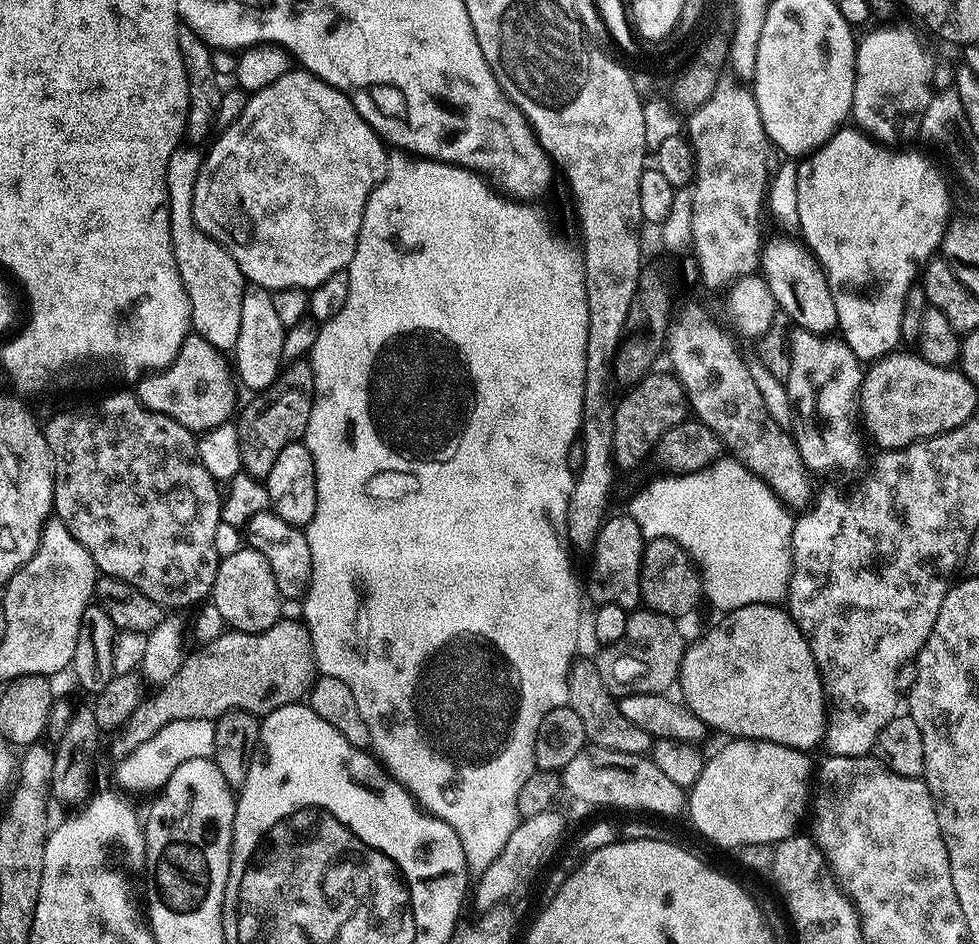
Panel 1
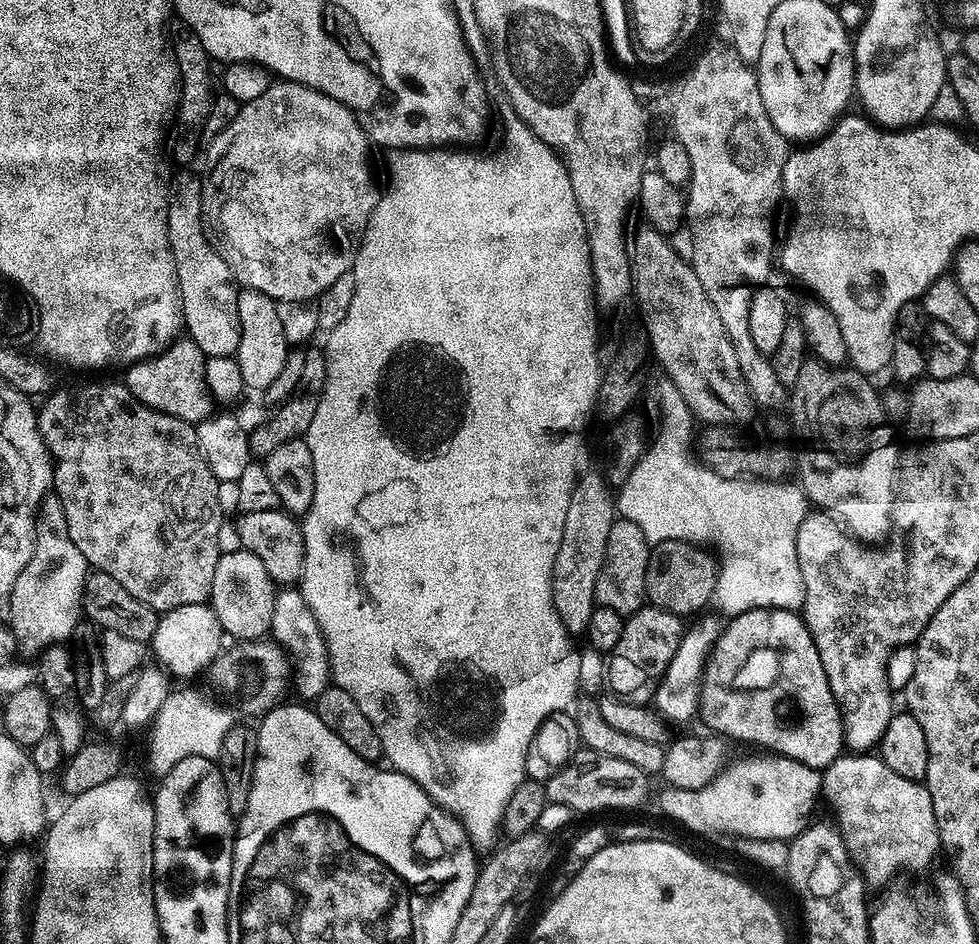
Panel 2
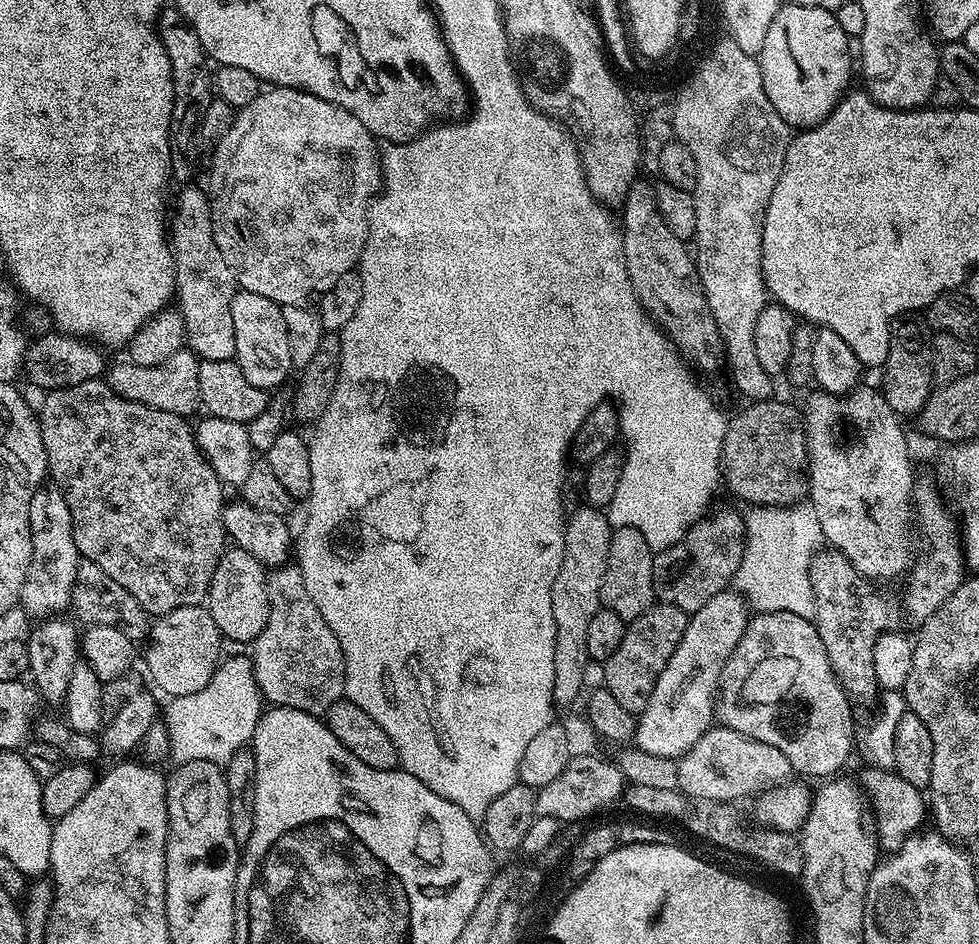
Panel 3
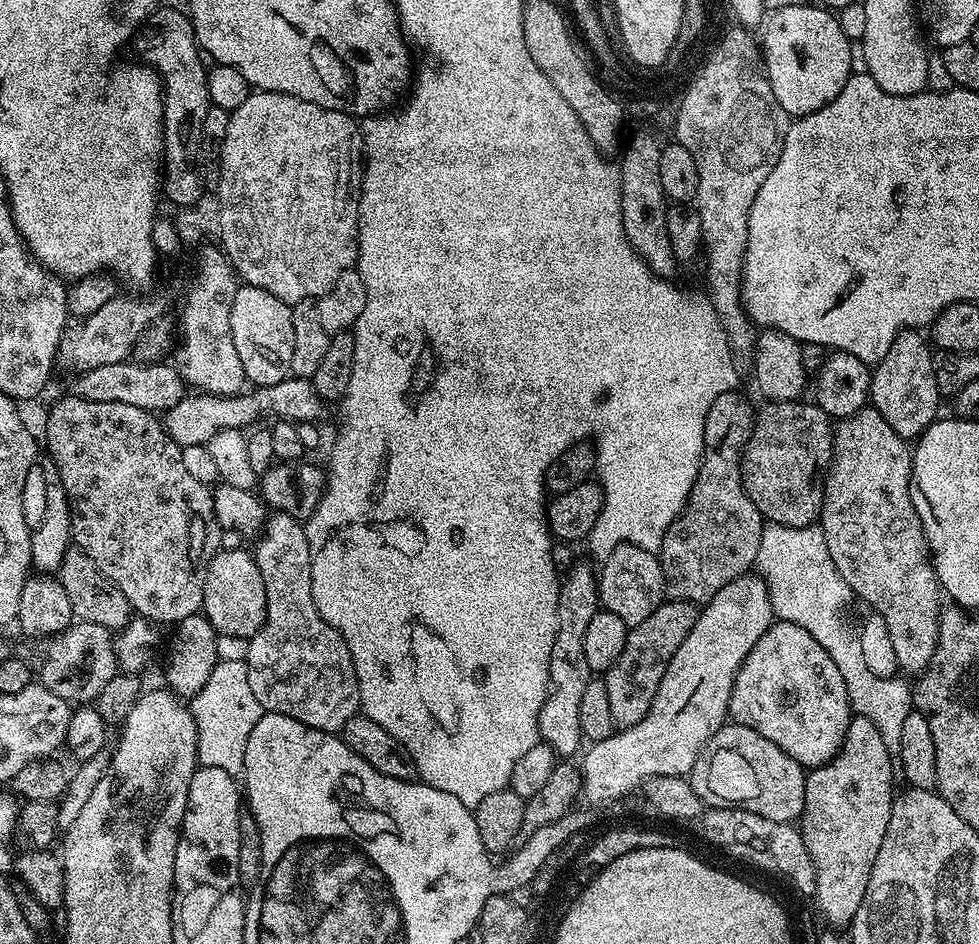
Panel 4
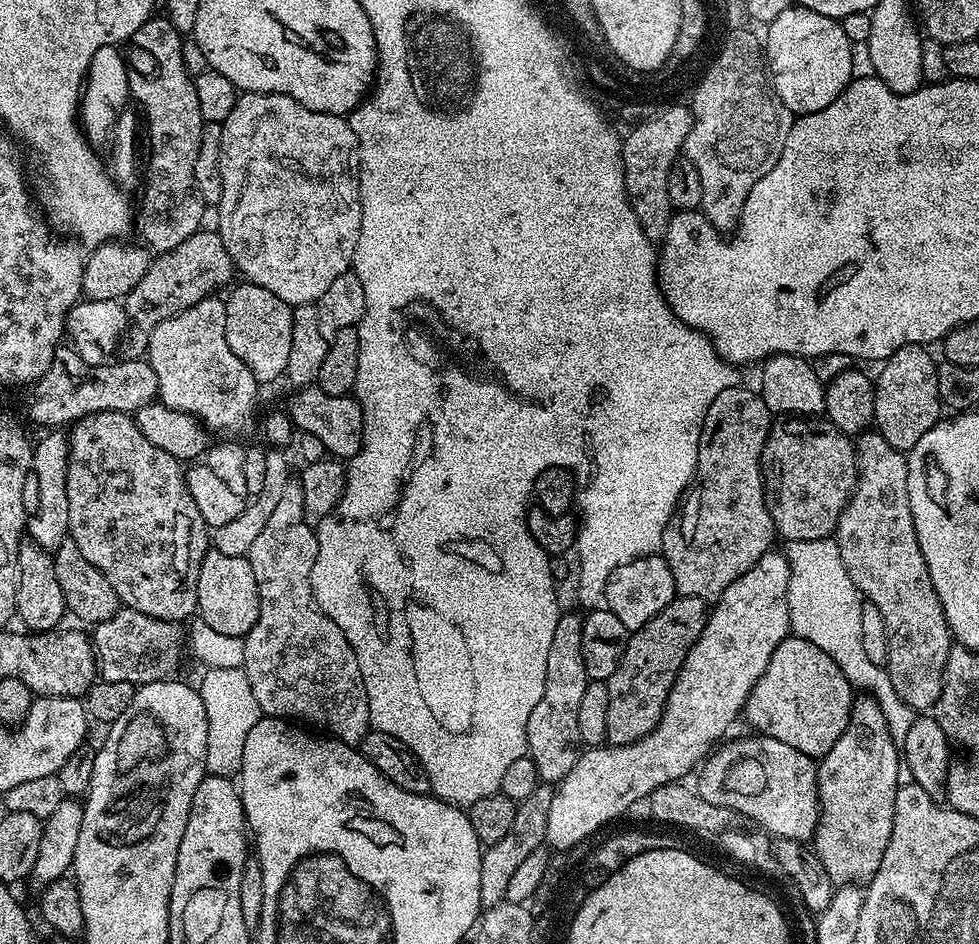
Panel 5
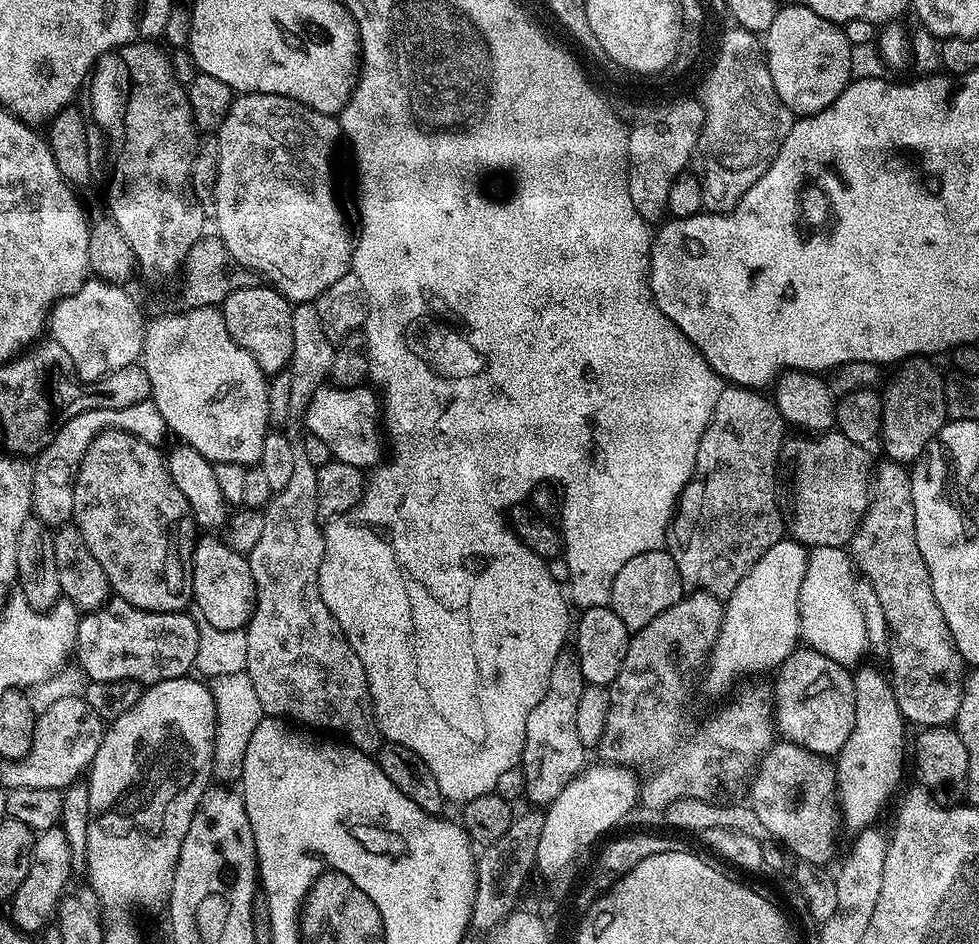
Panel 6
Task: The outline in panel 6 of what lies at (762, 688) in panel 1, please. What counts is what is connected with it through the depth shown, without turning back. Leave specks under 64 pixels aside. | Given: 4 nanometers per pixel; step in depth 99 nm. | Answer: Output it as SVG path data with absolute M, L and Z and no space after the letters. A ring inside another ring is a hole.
M800 646L785 658L775 676L775 726L779 735L787 743L819 756L835 757L846 746L850 730L854 730L852 672L845 665L826 658L826 654Z

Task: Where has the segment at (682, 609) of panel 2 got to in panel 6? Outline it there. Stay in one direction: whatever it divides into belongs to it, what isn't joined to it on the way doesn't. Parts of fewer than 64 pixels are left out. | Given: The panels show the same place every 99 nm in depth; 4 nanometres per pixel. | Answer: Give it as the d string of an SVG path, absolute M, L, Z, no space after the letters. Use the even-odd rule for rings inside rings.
M724 387L722 394L718 398L718 403L714 406L714 414L698 442L698 458L692 471L692 479L684 487L684 491L680 493L674 519L670 525L670 551L674 562L678 566L678 574L682 578L684 585L689 589L709 592L711 596L727 598L734 590L734 586L738 586L738 582L742 582L742 578L746 578L750 566L754 566L754 562L758 562L758 558L762 558L762 554L766 554L766 550L770 550L770 546L774 546L779 540L785 539L786 516L782 511L781 501L780 504L776 501L776 476L778 480L780 452L784 449L784 441L786 439L784 431L786 431L786 425L782 414L769 397L767 400L764 394L748 388Z

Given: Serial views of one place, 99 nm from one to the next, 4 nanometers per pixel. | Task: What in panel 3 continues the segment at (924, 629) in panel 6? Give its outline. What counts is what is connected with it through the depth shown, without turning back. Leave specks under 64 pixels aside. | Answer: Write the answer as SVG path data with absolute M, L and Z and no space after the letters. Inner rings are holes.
M857 386L847 396L835 396L829 392L813 391L808 405L803 405L804 437L808 443L808 491L807 499L810 501L814 514L822 526L825 541L835 551L841 552L852 563L854 570L858 570L865 580L879 582L879 580L896 580L909 571L913 563L912 540L908 537L908 527L914 524L914 483L912 484L912 460L908 457L908 440L904 437L904 428L901 417L894 410L890 410L890 402L886 402L883 391Z

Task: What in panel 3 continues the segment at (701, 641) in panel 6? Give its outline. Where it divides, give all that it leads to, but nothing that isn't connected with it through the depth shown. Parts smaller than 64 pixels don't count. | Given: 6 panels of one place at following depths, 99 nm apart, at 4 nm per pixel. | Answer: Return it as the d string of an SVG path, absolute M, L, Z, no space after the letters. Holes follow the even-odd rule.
M653 603L637 620L628 624L626 634L619 644L618 650L603 661L605 682L603 687L622 706L622 710L639 714L643 712L646 702L650 702L650 694L658 682L658 674L666 670L666 662L670 662L670 654L678 650L678 642L682 642L682 634L686 634L689 613L678 610L678 606Z

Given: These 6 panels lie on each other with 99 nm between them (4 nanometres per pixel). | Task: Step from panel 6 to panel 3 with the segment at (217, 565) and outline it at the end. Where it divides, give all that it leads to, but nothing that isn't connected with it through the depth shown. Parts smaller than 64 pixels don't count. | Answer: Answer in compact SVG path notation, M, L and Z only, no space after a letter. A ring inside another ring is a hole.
M232 546L220 557L210 582L206 607L225 641L237 640L245 646L251 645L262 634L270 618L268 601L268 572L258 558L250 558L246 550Z

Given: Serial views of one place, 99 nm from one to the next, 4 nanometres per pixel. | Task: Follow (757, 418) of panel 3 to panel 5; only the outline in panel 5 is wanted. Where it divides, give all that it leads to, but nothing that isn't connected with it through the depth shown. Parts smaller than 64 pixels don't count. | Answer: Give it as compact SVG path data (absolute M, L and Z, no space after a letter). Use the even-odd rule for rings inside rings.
M789 415L775 421L762 450L760 469L764 475L764 497L777 533L785 541L827 540L835 533L840 515L848 499L856 491L856 446L853 437L847 436L826 418Z

